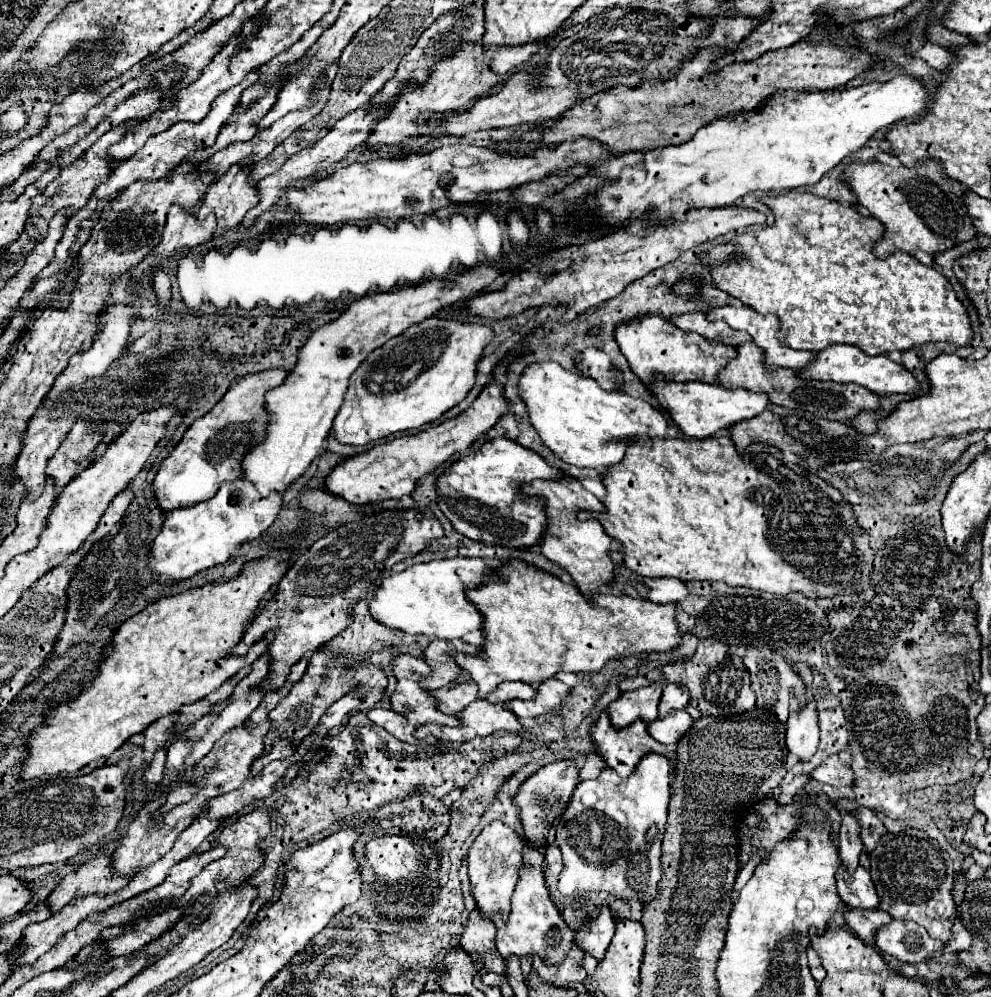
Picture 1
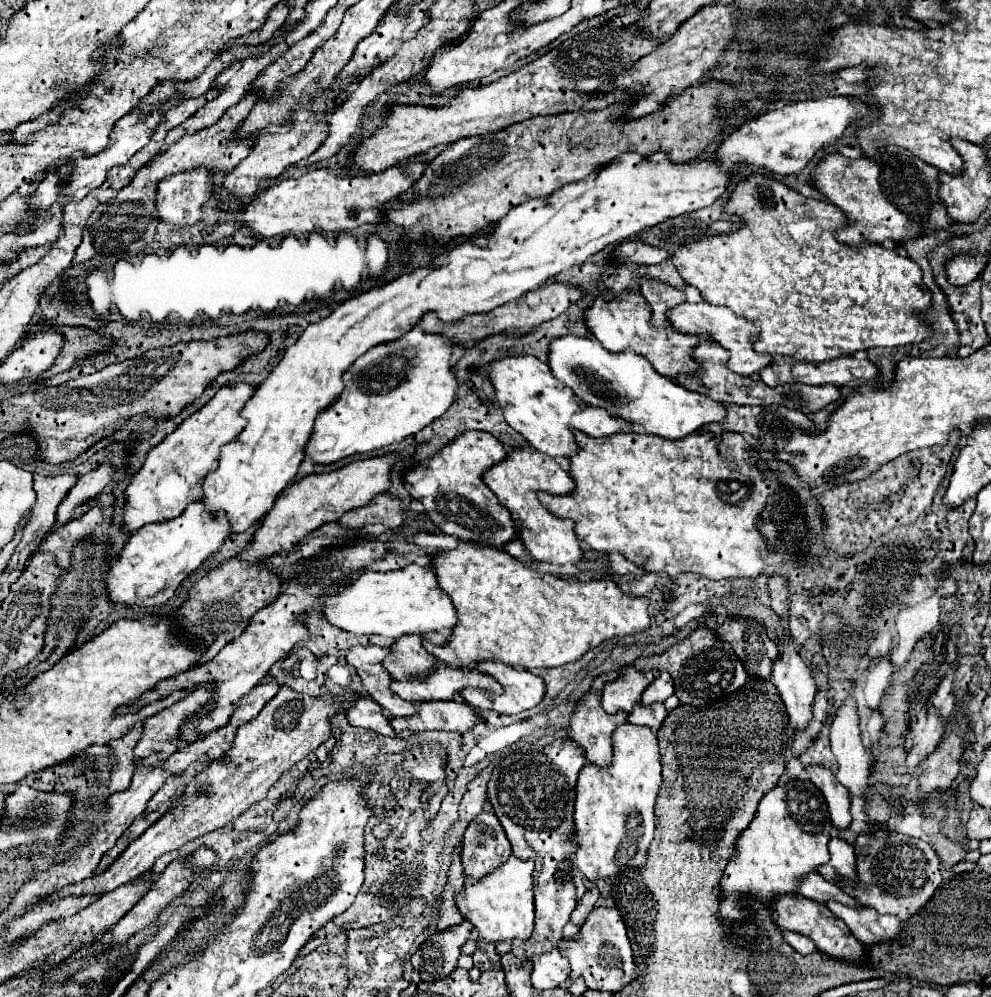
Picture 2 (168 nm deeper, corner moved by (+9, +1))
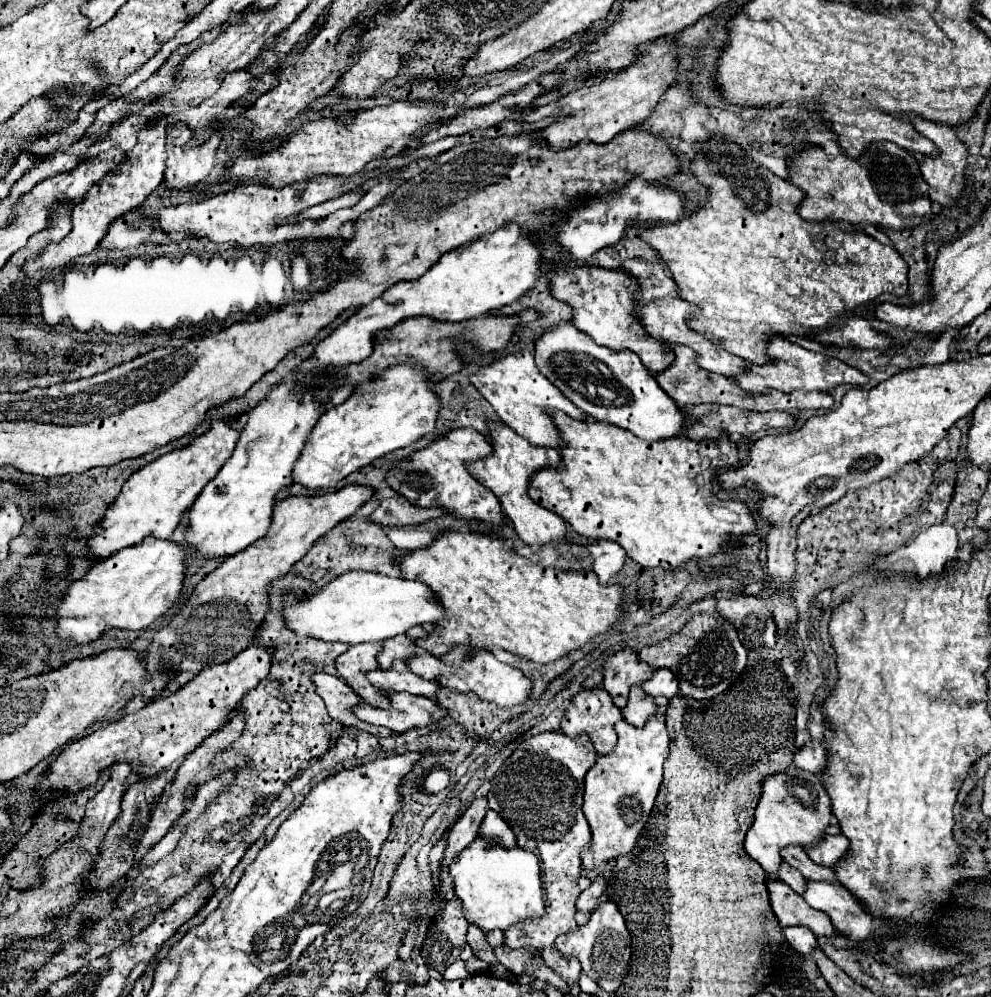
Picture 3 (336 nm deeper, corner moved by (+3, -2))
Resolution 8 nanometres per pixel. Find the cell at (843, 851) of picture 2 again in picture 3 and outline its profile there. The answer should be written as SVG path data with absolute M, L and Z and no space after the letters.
M825 836L825 842L821 842L821 846L813 846L813 850L805 852L815 864L835 866L839 860L845 858L845 854L849 854L849 848L851 846L845 836Z

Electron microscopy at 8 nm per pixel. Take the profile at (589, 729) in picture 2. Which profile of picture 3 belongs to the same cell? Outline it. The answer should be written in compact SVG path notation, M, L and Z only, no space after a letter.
M605 688L595 690L581 690L569 704L561 730L577 738L587 734L597 750L597 754L609 754L617 744L615 724L623 720L623 712L613 706Z

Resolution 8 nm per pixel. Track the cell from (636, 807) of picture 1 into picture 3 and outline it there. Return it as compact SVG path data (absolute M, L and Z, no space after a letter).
M651 718L645 728L635 728L621 720L617 722L615 732L619 736L615 750L607 756L599 756L595 766L585 774L583 814L593 834L591 848L581 856L585 870L593 870L599 862L609 862L621 854L633 852L663 782L663 764L669 754L665 722Z

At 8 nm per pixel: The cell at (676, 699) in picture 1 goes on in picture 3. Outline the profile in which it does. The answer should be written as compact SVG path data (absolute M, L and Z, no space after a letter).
M657 670L649 682L641 686L649 696L665 696L673 698L679 690L679 681L671 670Z

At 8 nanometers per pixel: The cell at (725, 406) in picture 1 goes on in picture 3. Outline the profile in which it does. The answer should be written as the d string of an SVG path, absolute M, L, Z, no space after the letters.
M561 324L551 326L535 342L535 362L577 408L599 422L625 428L647 442L669 440L685 434L687 416L631 350L613 352L595 344L591 336L577 330L573 324Z

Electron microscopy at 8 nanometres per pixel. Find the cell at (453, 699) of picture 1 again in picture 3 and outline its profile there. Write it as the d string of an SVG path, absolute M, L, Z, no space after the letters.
M395 662L393 670L375 670L367 674L369 682L379 690L393 690L393 692L409 692L415 696L435 698L441 690L437 680L425 680L409 670L405 662Z

